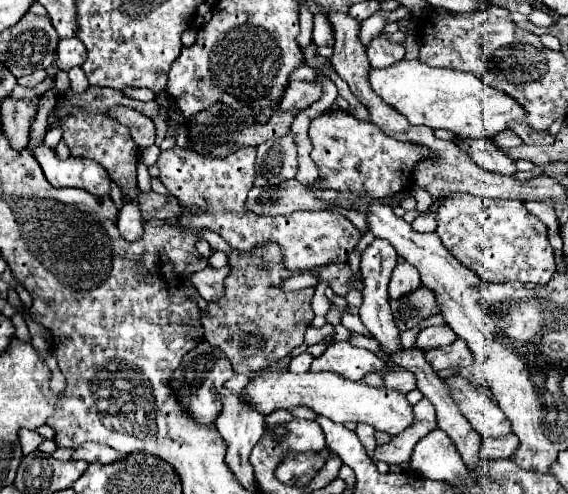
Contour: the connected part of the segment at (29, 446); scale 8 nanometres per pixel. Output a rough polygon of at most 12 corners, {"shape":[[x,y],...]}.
{"shape":[[21,430],[23,456],[37,450],[43,442],[35,430]]}

